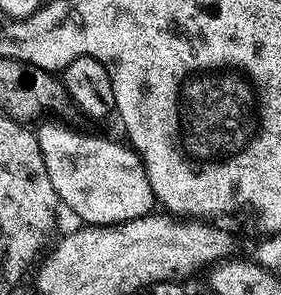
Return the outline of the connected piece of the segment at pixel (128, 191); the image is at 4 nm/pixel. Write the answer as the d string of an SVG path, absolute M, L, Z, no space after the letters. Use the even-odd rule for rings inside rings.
M45 122L36 127L35 133L43 152L43 164L47 164L47 176L51 176L51 184L55 184L60 205L82 218L82 223L118 226L154 209L155 199L141 157L124 141L96 138L61 122Z

